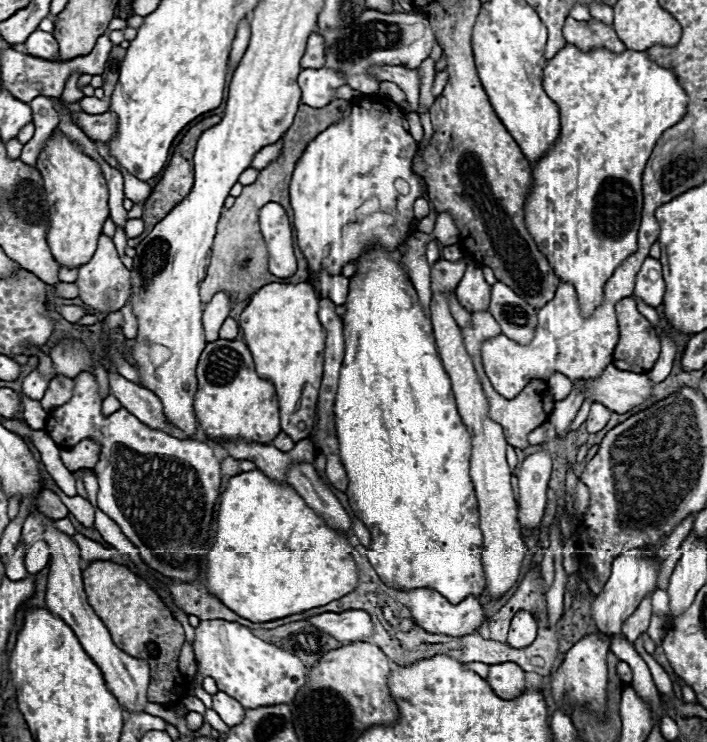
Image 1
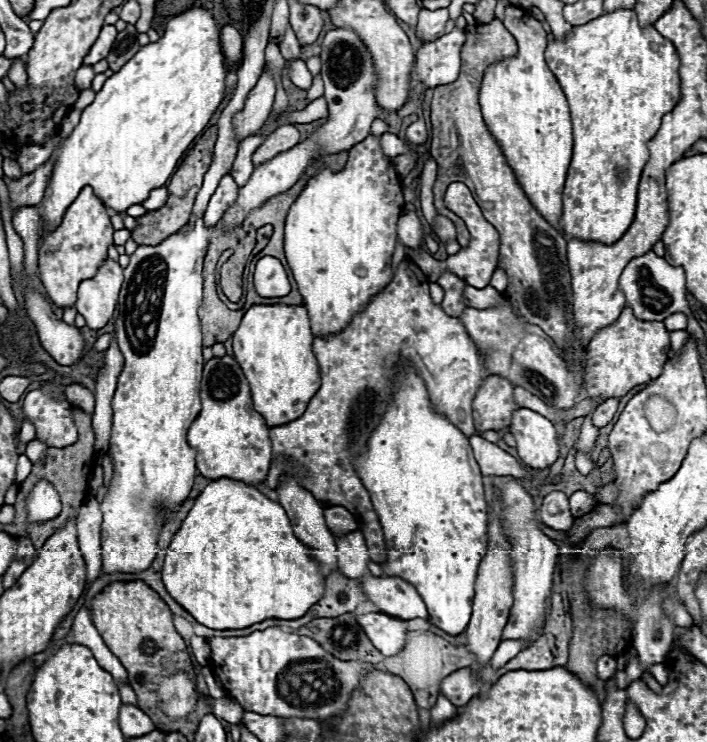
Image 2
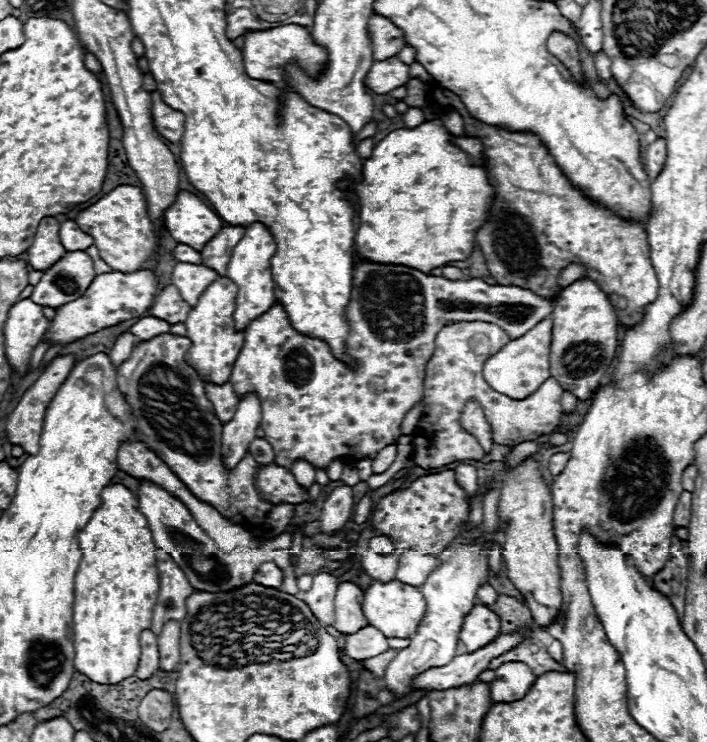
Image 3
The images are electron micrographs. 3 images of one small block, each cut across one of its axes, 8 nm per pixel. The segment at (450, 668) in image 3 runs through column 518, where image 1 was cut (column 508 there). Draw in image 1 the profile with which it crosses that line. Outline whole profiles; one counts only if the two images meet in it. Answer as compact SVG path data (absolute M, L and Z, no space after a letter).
M520 610L516 612L516 616L512 618L512 626L508 632L508 644L512 644L514 648L524 648L528 644L532 644L536 638L536 620L530 612Z

